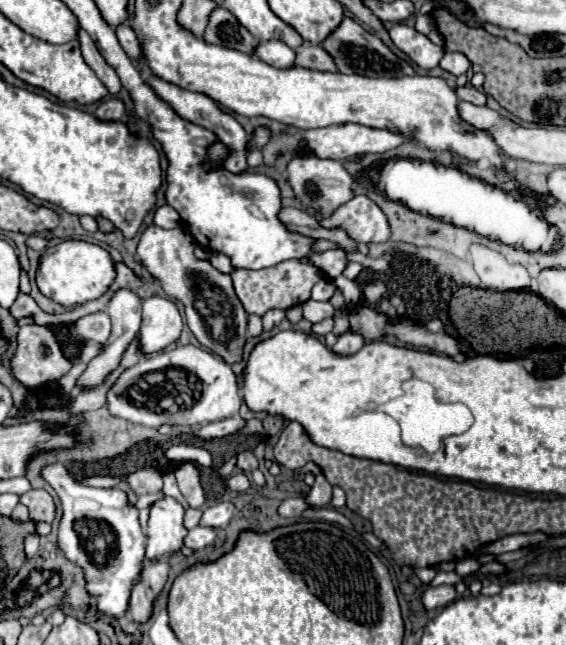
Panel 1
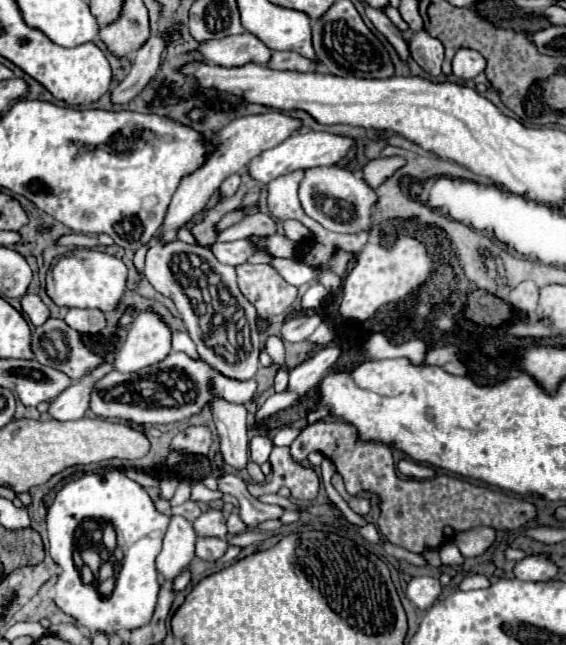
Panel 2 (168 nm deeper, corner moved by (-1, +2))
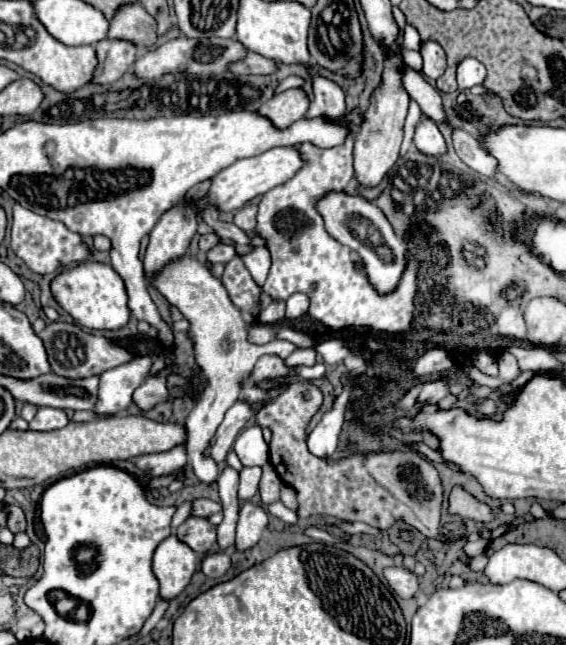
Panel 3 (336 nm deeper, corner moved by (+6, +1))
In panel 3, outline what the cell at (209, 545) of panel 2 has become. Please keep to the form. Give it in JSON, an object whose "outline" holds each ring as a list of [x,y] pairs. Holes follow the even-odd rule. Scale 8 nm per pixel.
{"outline":[[[213,553],[213,555],[205,555],[203,557],[203,573],[207,577],[223,577],[227,573],[227,569],[231,567],[231,557],[227,553]]]}

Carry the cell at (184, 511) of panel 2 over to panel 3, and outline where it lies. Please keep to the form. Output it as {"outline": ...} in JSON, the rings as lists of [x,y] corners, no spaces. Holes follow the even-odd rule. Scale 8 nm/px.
{"outline":[[[197,499],[197,501],[193,501],[193,503],[195,503],[195,505],[193,505],[193,515],[195,515],[195,517],[209,517],[209,515],[221,511],[221,505],[215,503],[215,501],[209,501],[209,499]]]}

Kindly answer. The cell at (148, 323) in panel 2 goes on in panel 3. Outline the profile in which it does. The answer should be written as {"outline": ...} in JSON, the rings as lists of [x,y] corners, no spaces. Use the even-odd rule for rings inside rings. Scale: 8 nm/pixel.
{"outline":[[[137,357],[133,363],[101,373],[93,413],[115,415],[125,411],[133,403],[133,391],[147,379],[149,363],[153,363],[153,357]]]}

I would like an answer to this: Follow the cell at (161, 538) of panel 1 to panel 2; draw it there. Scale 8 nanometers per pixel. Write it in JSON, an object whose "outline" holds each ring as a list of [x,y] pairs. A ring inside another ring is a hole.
{"outline":[[[170,516],[170,524],[162,542],[162,552],[156,556],[156,568],[166,582],[172,582],[194,558],[196,530],[184,516]]]}

